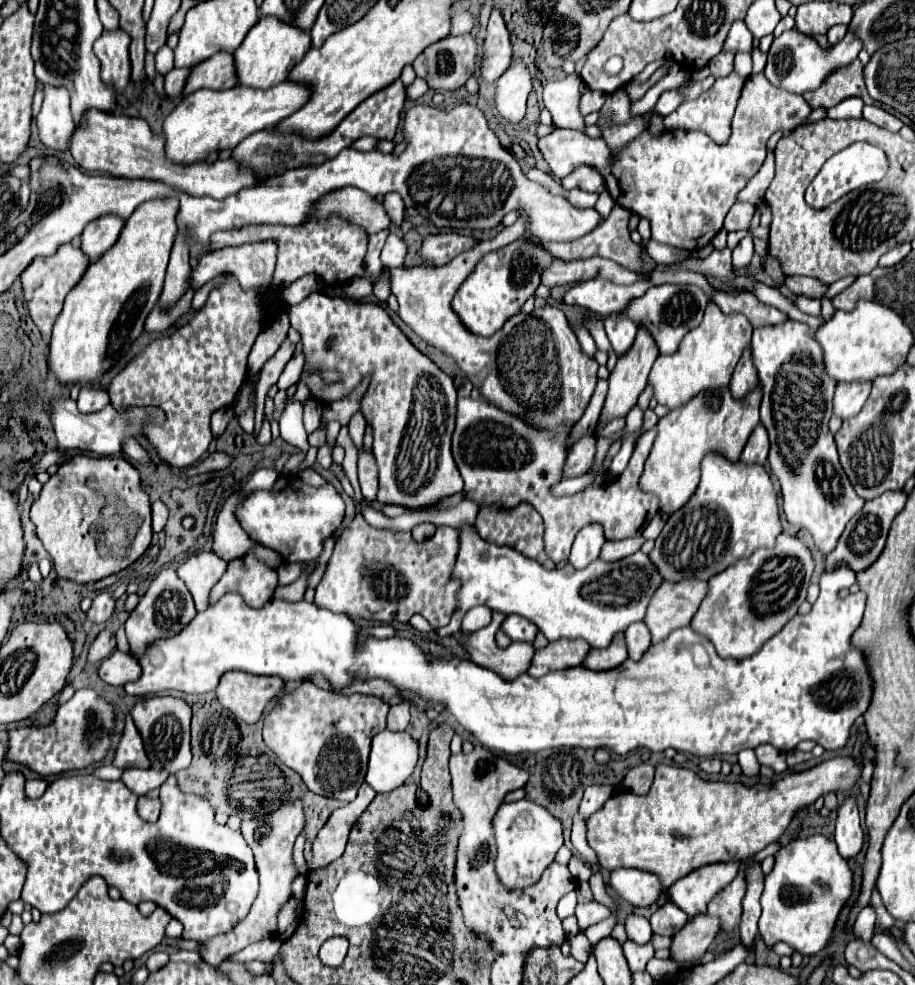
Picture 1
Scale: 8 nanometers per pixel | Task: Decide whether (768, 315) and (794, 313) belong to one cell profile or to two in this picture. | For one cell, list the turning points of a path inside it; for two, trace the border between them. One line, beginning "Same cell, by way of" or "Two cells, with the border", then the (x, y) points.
Two cells, with the border (752, 291), (764, 304), (785, 312), (790, 320)

